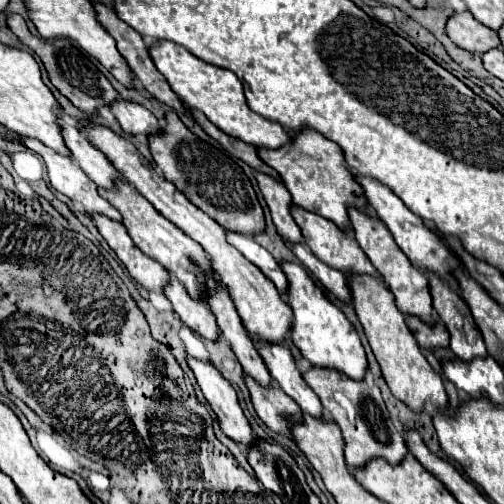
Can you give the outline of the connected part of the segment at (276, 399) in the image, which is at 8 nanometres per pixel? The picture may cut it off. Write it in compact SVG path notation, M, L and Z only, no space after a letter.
M243 373L243 379L259 419L275 433L289 433L289 421L283 415L291 415L291 419L297 421L297 417L301 417L299 405L289 395L285 395L281 387L277 387L277 383L271 383L269 387L261 387L247 373Z

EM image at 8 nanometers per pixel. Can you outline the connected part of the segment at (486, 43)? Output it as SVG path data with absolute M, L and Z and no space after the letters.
M469 11L455 13L453 19L447 23L447 35L449 39L471 53L485 53L489 49L501 47L501 39L497 33L493 33L489 27L483 27Z

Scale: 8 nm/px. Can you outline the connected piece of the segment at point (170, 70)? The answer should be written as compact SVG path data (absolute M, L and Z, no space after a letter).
M155 41L149 45L149 55L159 69L159 73L167 79L169 87L177 93L177 97L189 105L191 109L199 109L207 115L207 119L217 125L227 135L233 135L253 147L267 147L277 149L285 143L289 143L289 133L269 119L261 119L255 111L251 111L245 105L243 95L243 83L227 69L219 69L215 65L207 65L205 61L191 55L185 47L173 43L173 41Z

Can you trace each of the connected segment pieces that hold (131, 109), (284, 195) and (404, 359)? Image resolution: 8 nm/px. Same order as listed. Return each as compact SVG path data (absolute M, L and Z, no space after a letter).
M117 97L109 109L113 111L113 115L117 117L117 121L121 123L125 133L143 133L143 135L151 135L161 131L157 127L157 119L151 111L147 111L143 105L135 103L135 101L125 101L121 97Z
M255 173L255 179L259 183L259 189L265 197L265 203L271 211L271 219L273 225L277 227L277 233L285 239L289 239L291 243L299 243L303 239L301 229L297 227L297 223L293 221L291 213L289 213L289 205L291 205L291 195L287 191L287 187L283 185L281 179L273 179L271 175L265 173Z
M349 275L347 277L351 291L351 305L363 325L367 341L373 349L373 355L381 367L381 373L391 389L391 393L409 405L413 411L423 411L425 403L431 401L439 409L447 407L447 393L443 389L441 377L433 371L425 355L421 353L413 333L405 323L405 315L397 309L393 293L387 291L385 283L371 275Z

